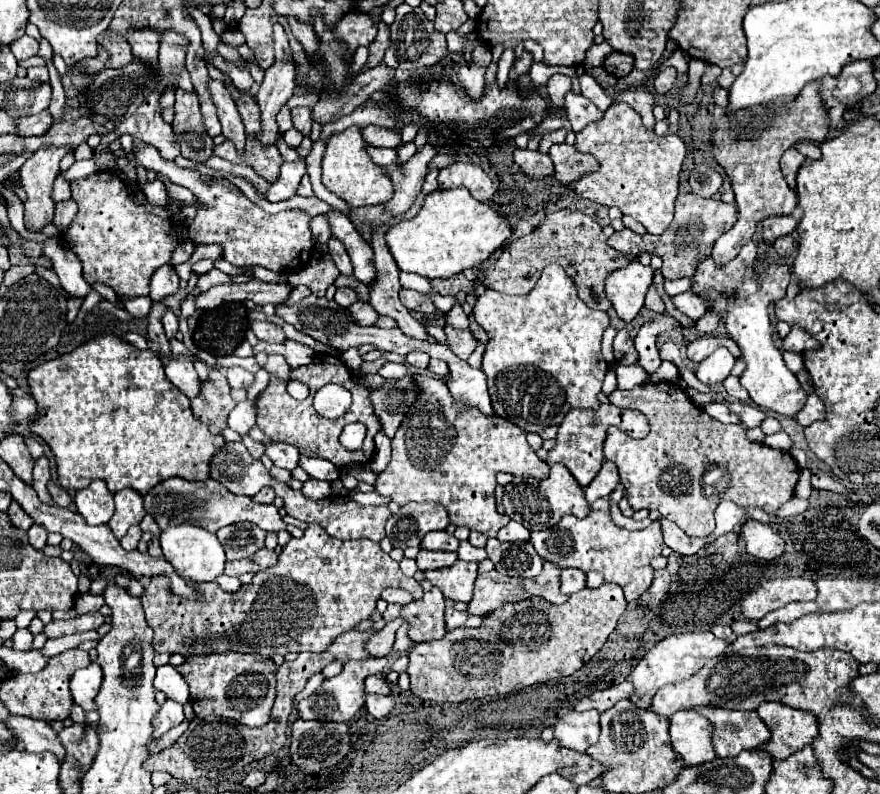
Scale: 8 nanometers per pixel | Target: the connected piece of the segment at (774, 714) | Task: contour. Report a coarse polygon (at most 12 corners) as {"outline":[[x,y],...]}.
{"outline":[[777,701],[757,715],[771,731],[759,749],[787,759],[819,733],[811,713]]}

